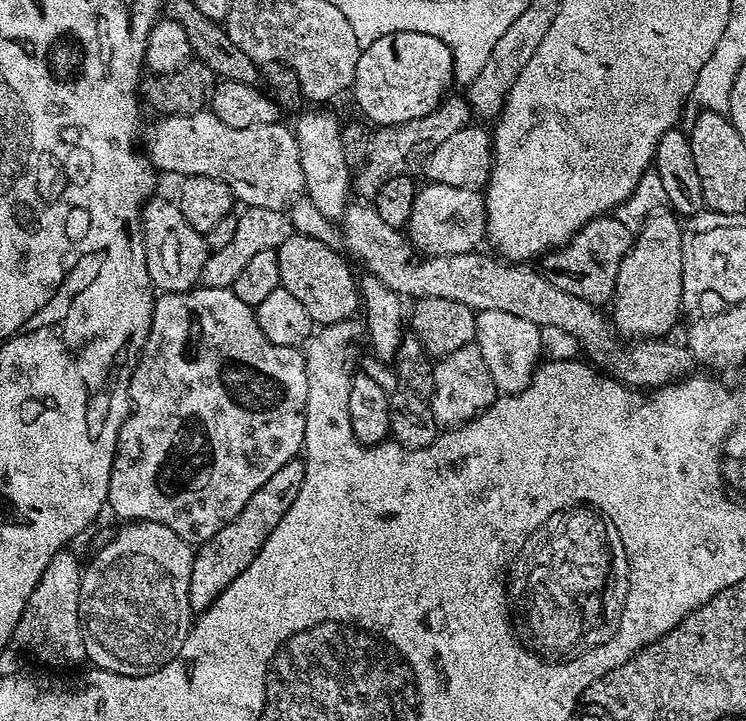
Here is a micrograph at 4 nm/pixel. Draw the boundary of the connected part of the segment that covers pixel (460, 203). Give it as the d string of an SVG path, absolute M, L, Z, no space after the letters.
M425 183L417 191L410 210L406 237L417 253L425 256L449 256L477 251L486 240L483 191L462 186Z

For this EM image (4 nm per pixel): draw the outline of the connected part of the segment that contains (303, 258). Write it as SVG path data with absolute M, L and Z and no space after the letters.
M293 234L276 249L280 287L290 290L290 294L302 302L306 314L310 314L312 323L316 326L353 319L361 303L358 280L355 275L352 277L352 272L348 269L349 261L332 247L331 243L318 238Z

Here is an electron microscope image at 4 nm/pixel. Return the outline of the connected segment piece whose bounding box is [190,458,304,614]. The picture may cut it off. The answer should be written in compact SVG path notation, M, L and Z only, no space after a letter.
M303 459L286 462L286 466L277 470L270 477L270 482L266 482L266 486L262 486L262 490L258 490L258 494L254 494L254 498L246 502L246 506L242 506L242 511L238 518L234 518L234 522L226 522L226 526L222 526L222 530L218 530L214 538L195 549L190 570L190 606L193 613L205 612L218 598L218 594L222 594L222 590L226 590L226 586L230 586L230 582L234 582L234 578L238 578L238 574L242 574L242 570L246 570L246 566L254 562L266 538L274 534L274 526L282 522L282 514L286 514L286 510L294 506L294 498L298 498L298 490L302 490L303 477Z

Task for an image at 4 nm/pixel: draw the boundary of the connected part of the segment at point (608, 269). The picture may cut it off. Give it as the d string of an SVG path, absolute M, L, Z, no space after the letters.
M615 215L595 216L566 243L539 257L538 271L558 286L558 290L566 290L566 294L574 294L574 298L582 298L597 306L607 305L616 287L618 266L631 250L633 239L633 229L622 226Z

